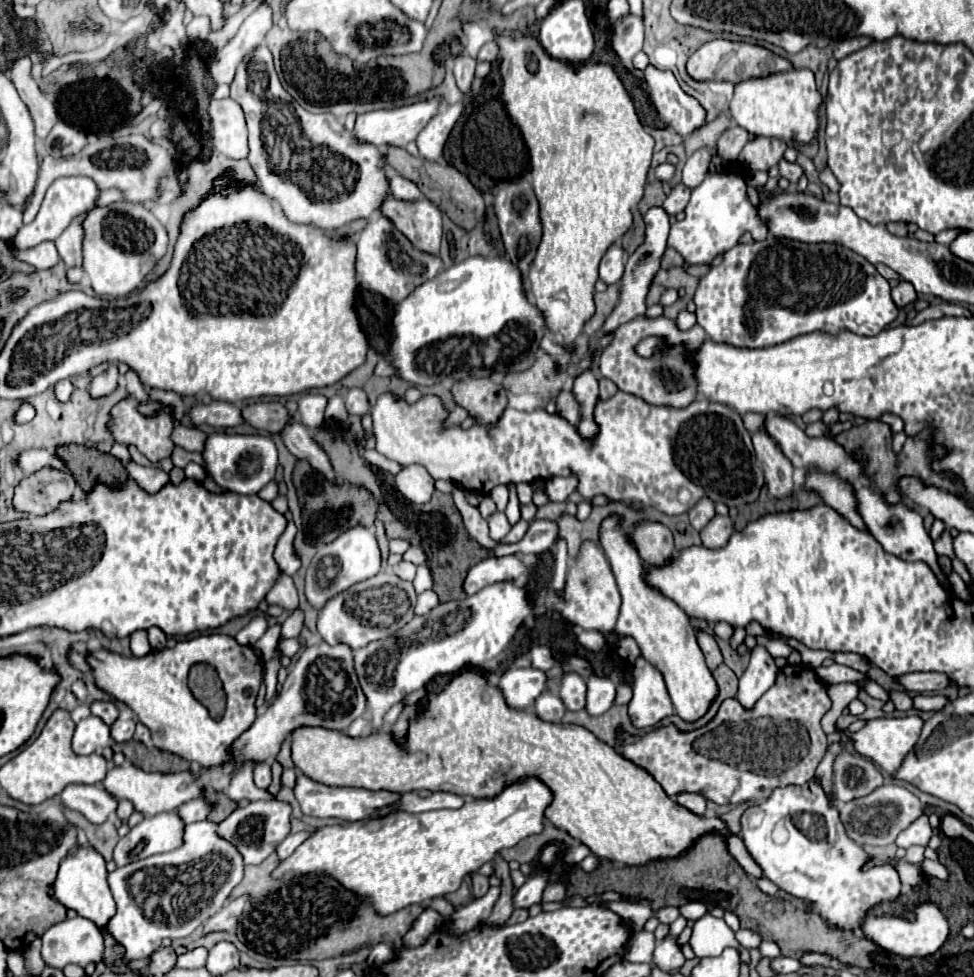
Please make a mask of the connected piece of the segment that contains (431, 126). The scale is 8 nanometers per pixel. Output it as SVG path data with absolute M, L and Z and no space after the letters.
M450 104L450 106L442 106L438 110L438 114L426 124L426 128L418 134L416 138L416 146L420 150L420 156L436 162L442 152L444 152L444 144L456 124L456 120L460 118L464 106L462 104Z

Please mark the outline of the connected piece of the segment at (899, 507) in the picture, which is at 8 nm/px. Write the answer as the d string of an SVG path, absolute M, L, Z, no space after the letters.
M862 486L860 490L856 490L856 498L860 502L858 506L858 512L862 514L866 526L868 526L868 532L884 546L886 552L902 558L902 560L922 560L926 562L932 571L940 581L940 583L948 587L947 576L941 570L938 562L936 562L936 552L934 552L934 546L932 546L932 540L924 528L924 522L922 522L922 516L906 502L900 502L896 506L890 506L882 494L874 492L870 486Z

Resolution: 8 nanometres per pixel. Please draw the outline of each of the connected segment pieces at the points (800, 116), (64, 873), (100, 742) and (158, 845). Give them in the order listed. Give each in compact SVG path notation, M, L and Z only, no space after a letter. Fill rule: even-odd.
M788 70L762 78L748 78L734 84L730 114L738 126L756 136L782 138L786 142L808 144L818 134L818 106L822 102L810 70Z
M78 844L62 862L58 868L58 876L54 882L56 900L64 904L66 908L76 910L80 916L92 920L98 928L104 928L106 922L114 916L116 904L110 894L108 882L106 882L106 862L102 854L98 854L92 846Z
M88 716L76 724L72 750L76 754L92 754L110 746L110 728L98 716Z
M174 812L144 818L130 830L128 836L120 838L120 842L116 844L116 866L124 866L128 862L178 848L182 844L182 830L184 822Z

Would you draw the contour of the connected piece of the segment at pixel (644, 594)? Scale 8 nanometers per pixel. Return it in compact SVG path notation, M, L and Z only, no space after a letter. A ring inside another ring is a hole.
M610 516L602 522L600 544L606 552L618 590L622 594L616 634L632 636L638 642L642 658L662 672L676 714L686 722L696 722L708 712L714 698L718 696L718 684L704 662L704 654L696 642L696 632L690 626L688 614L676 602L662 596L644 582L646 564L626 538L626 532L618 530L618 518Z

